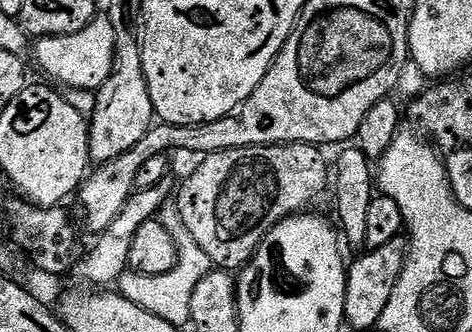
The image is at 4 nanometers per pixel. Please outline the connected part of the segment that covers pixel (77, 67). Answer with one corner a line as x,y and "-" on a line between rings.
95,17
80,33
71,35
53,35
47,39
37,40
32,47
32,56
38,62
38,67
55,84
62,83
63,88
75,87
77,91
97,92
99,87
104,85
109,75
113,71
114,46
116,45
116,36
112,25
106,17

